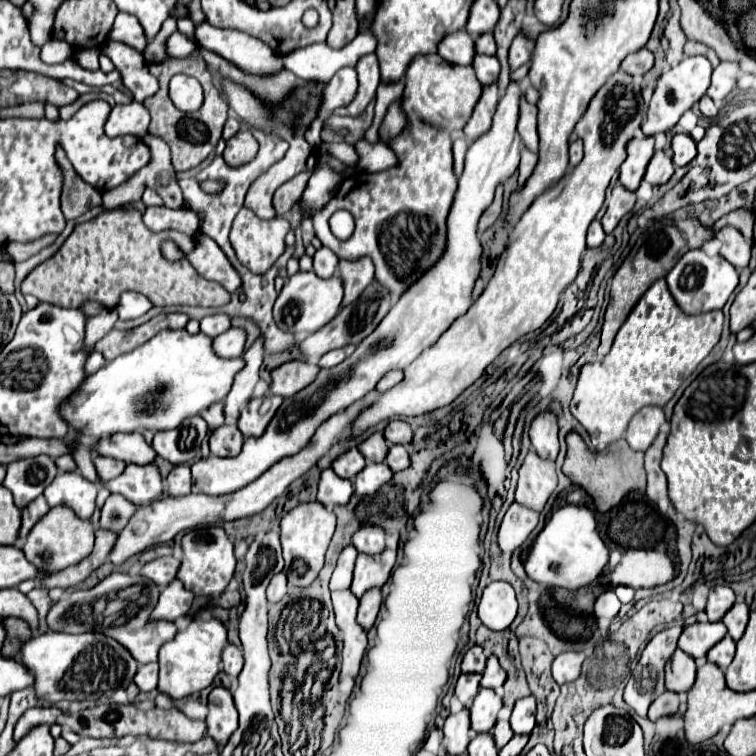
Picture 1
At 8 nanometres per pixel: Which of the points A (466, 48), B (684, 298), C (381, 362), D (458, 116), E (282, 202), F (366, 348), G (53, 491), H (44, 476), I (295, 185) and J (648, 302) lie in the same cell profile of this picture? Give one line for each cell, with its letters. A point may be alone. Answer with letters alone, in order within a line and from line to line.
A
B
C F
D
E I
G
H
J

